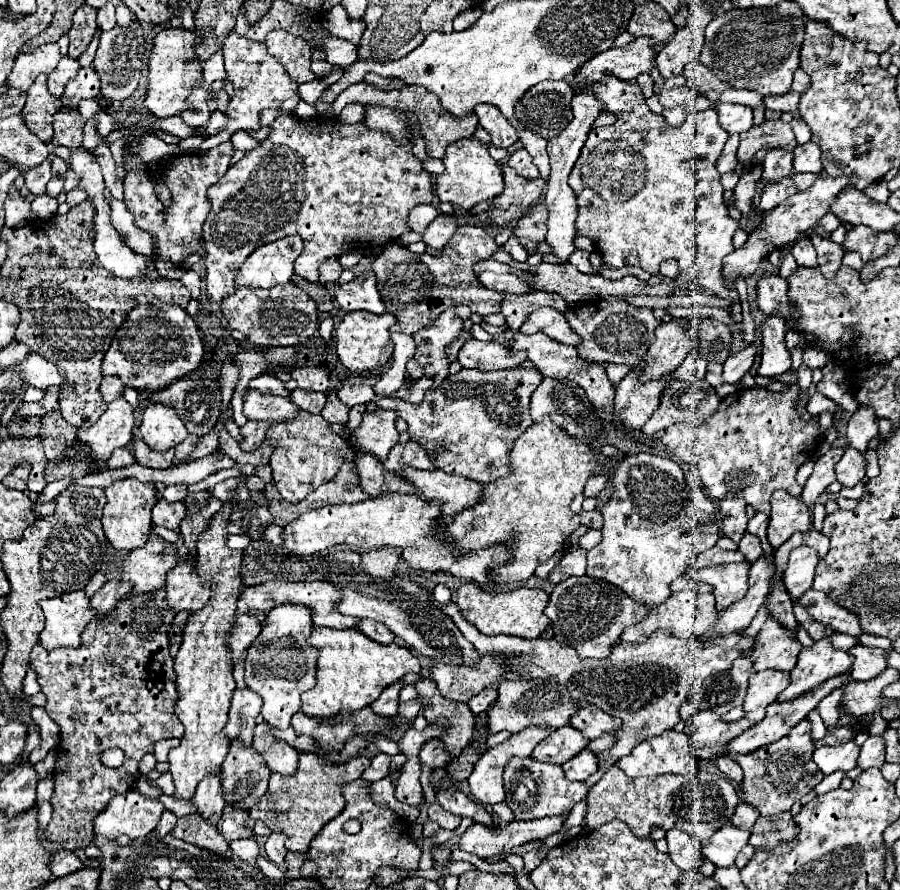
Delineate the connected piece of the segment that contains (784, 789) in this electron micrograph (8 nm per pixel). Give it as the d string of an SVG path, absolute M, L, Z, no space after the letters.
M801 720L787 736L781 740L767 744L751 754L731 754L727 756L735 760L745 774L741 790L745 794L745 802L755 806L761 816L771 816L789 810L795 802L799 802L809 790L813 790L821 780L823 772L815 766L811 754L815 750L815 740L811 738L811 722Z

